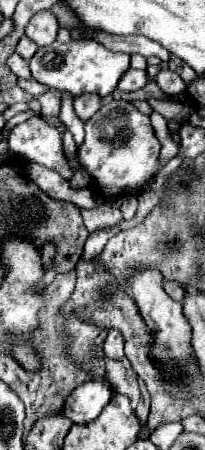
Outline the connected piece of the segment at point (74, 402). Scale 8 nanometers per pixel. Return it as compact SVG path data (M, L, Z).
M105 378L89 380L81 386L77 386L65 400L65 416L71 418L75 424L91 422L101 414L105 404L115 396L113 386L105 382Z

